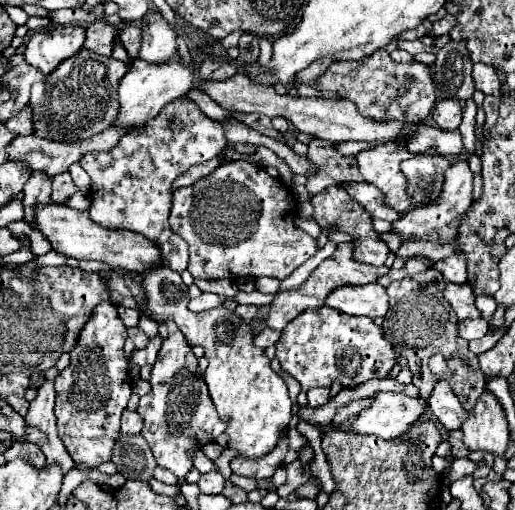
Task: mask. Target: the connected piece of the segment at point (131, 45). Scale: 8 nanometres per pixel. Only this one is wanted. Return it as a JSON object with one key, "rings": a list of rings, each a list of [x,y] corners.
{"rings":[[[127,25],[121,35],[119,41],[123,45],[123,49],[129,53],[131,59],[137,59],[139,55],[139,41],[141,41],[141,33],[139,33],[139,25]]]}

